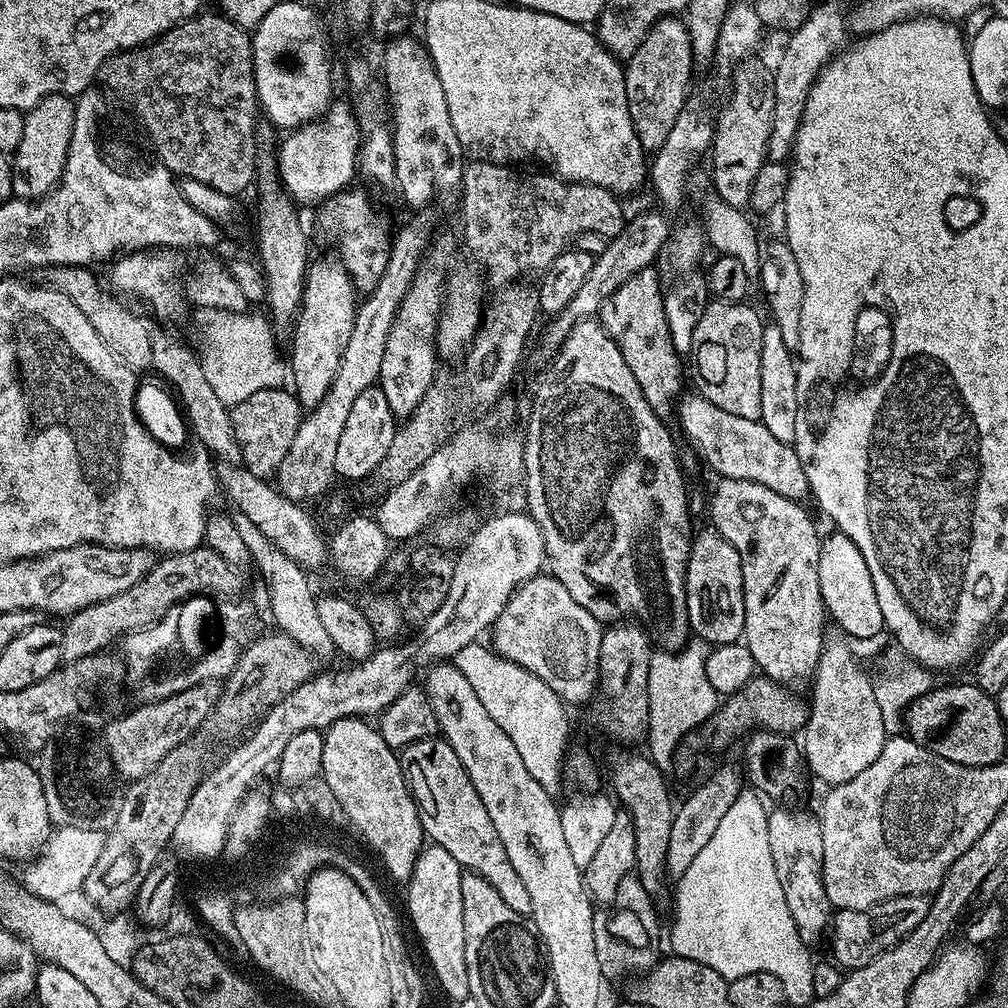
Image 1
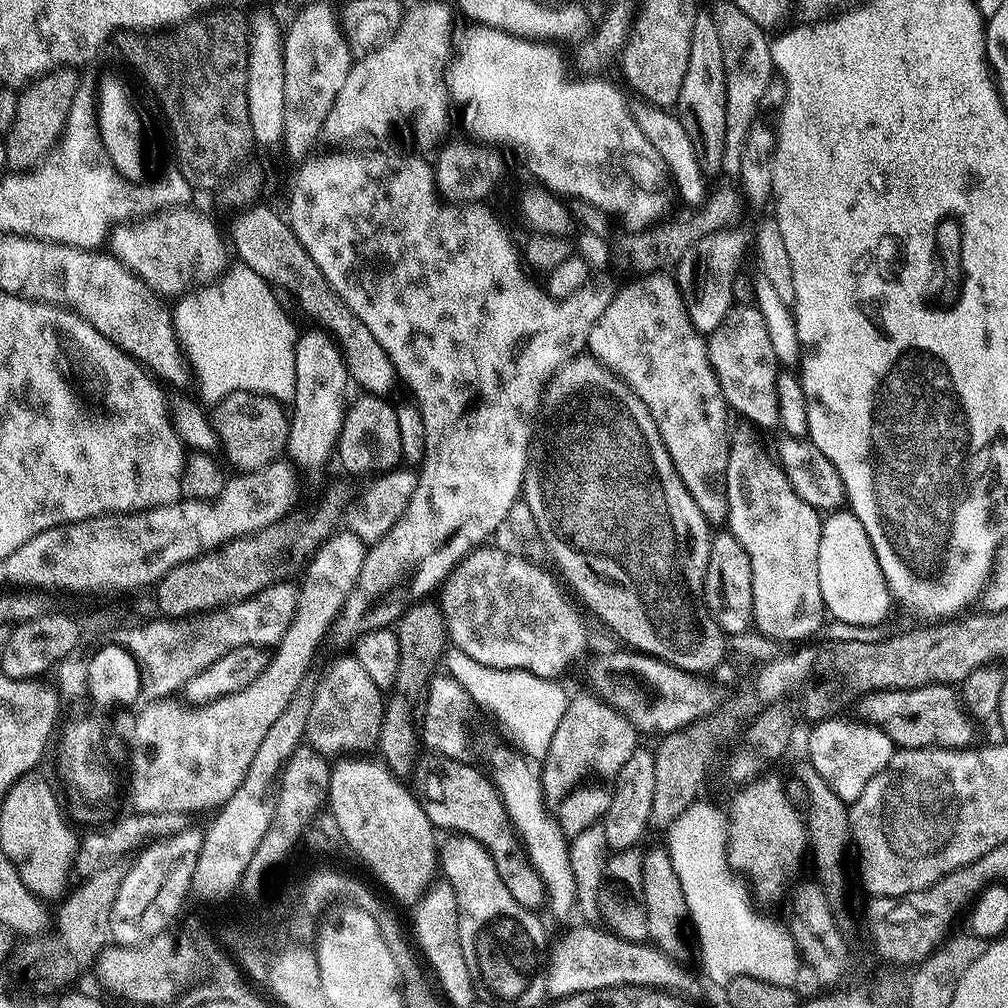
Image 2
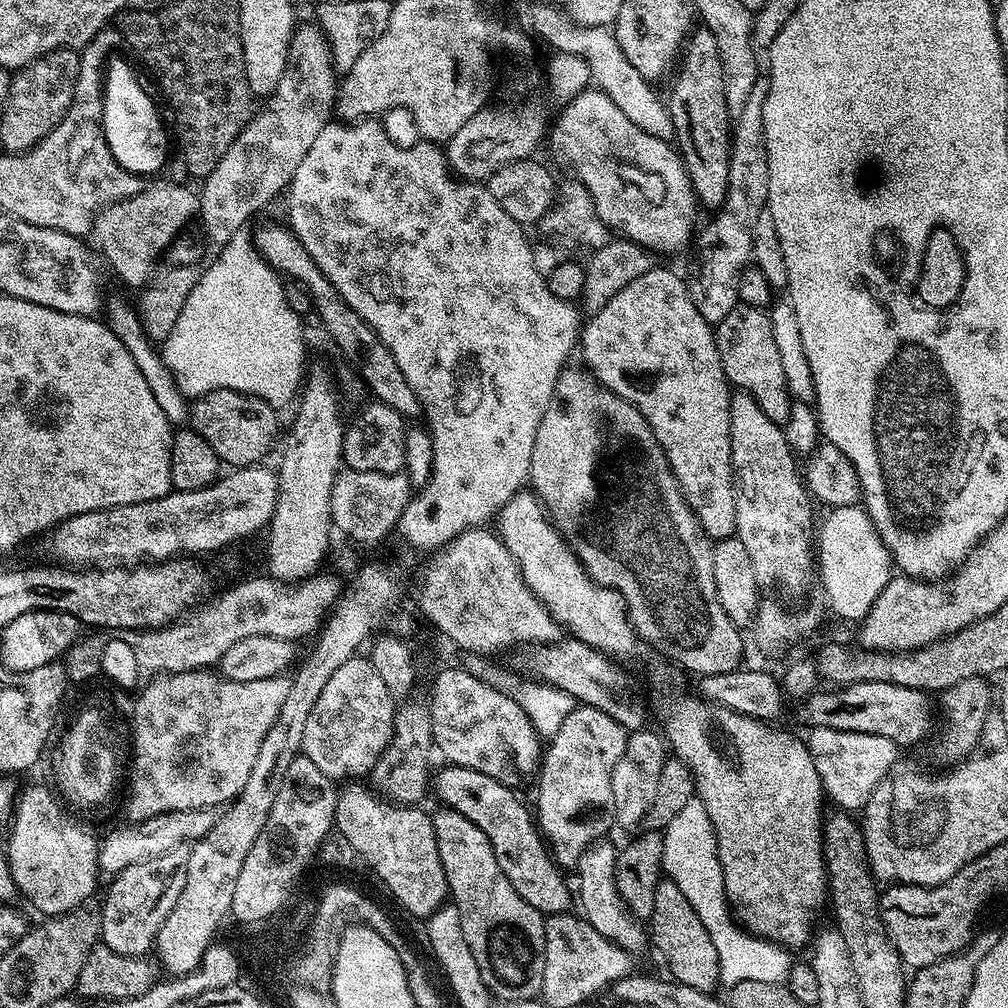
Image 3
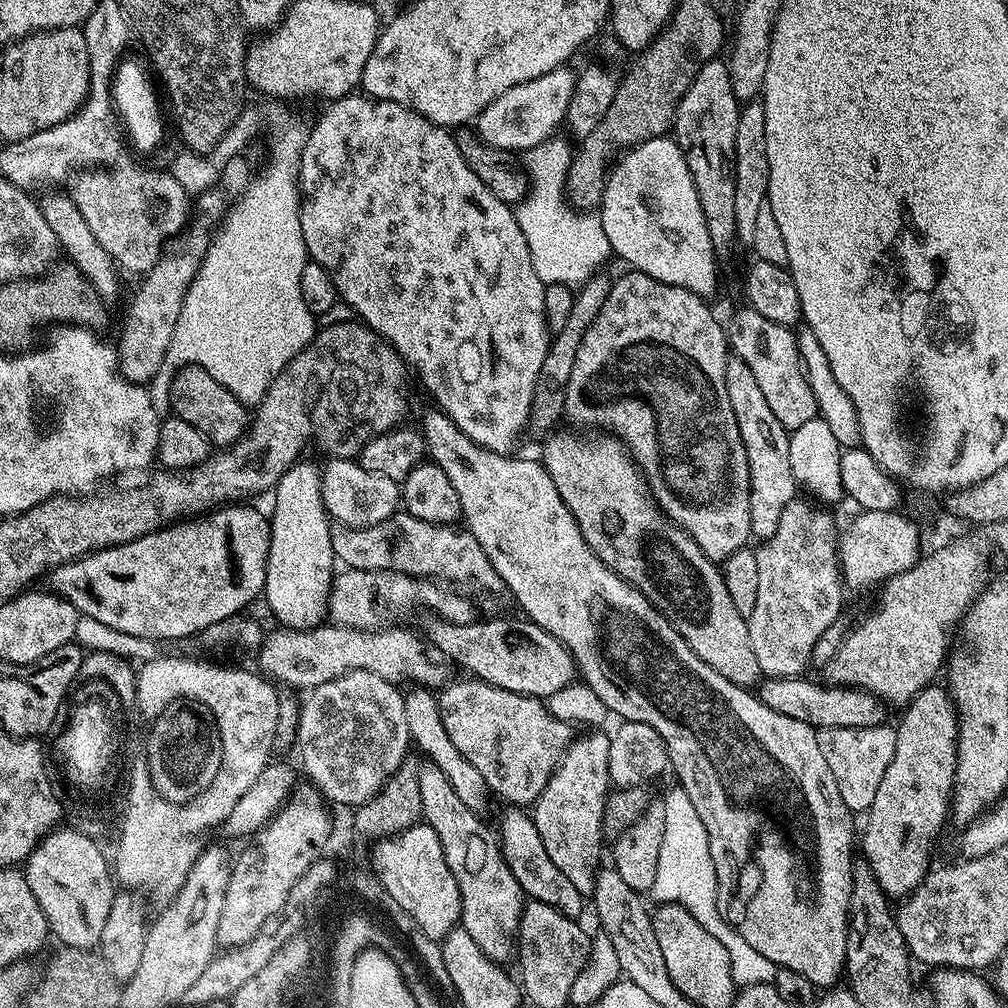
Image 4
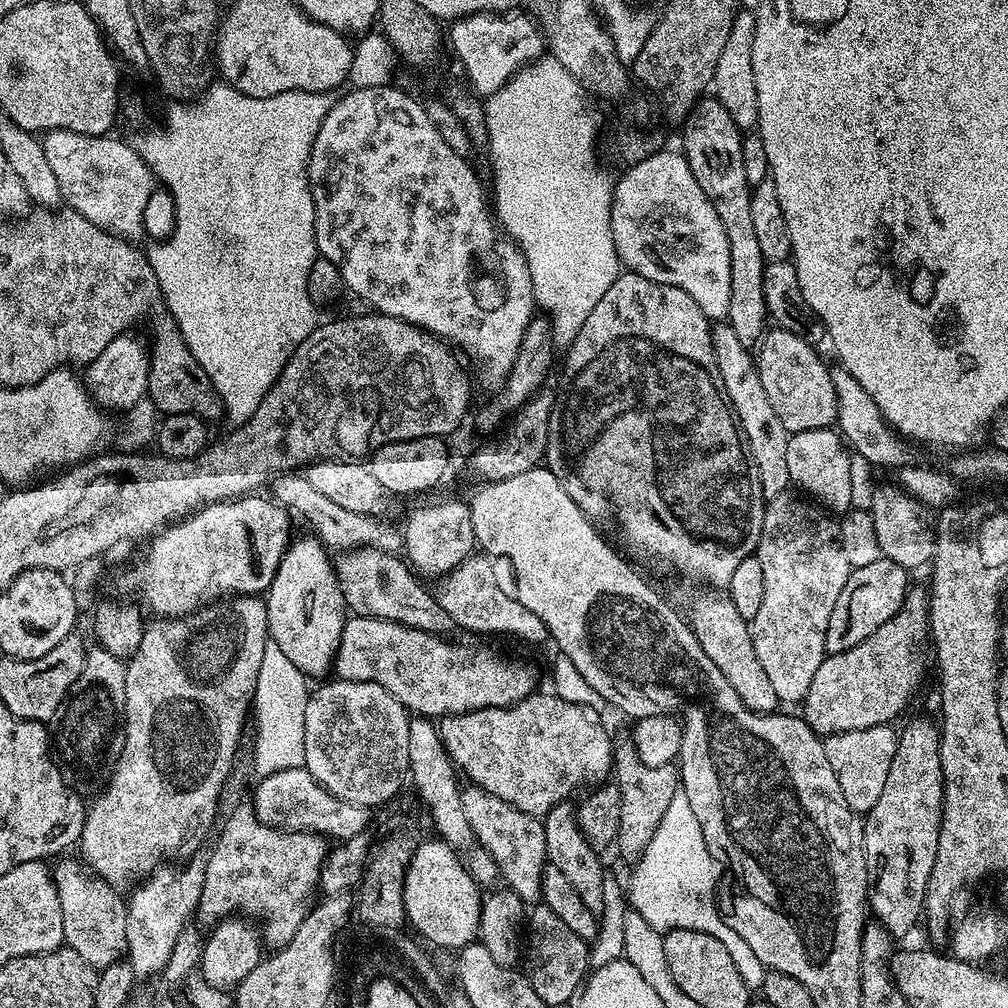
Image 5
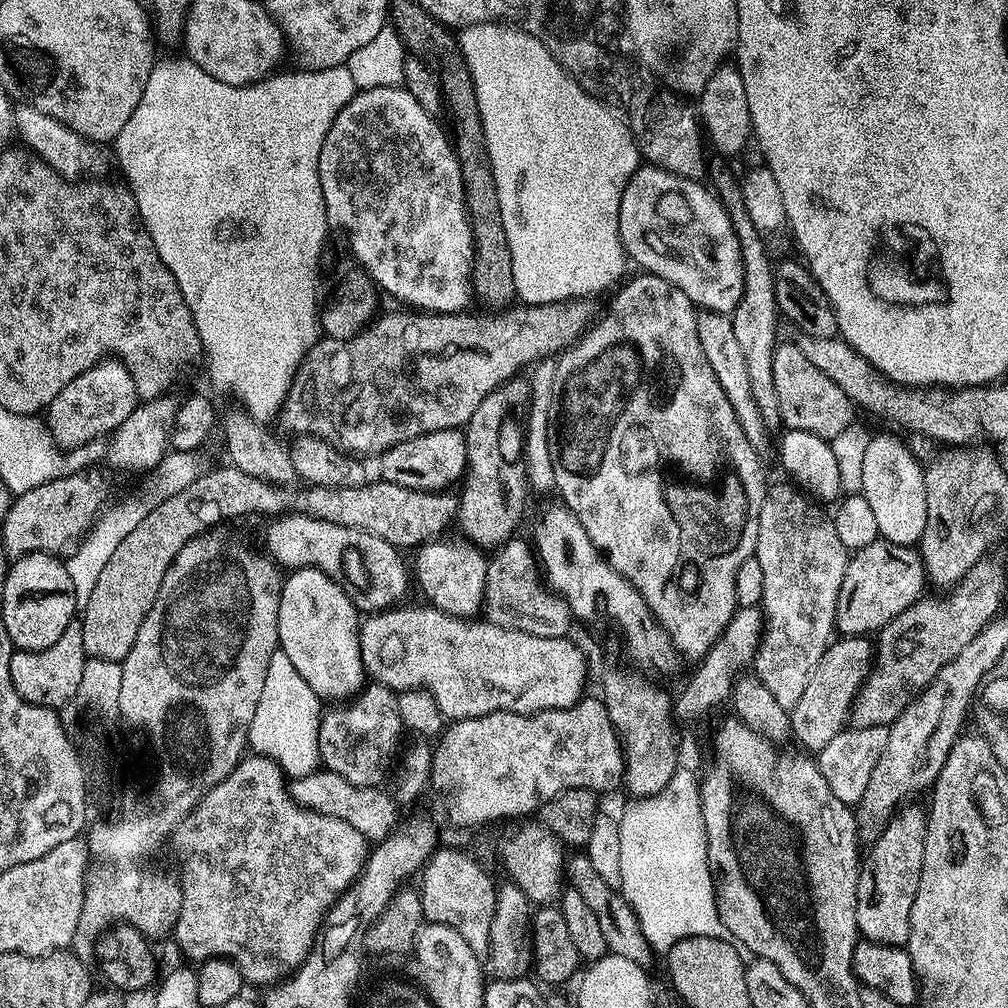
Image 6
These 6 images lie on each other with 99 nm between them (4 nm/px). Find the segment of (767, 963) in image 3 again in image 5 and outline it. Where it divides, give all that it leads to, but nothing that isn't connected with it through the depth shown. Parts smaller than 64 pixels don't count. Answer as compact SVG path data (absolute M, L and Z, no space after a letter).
M684 791L674 794L674 799L670 801L670 806L666 806L666 814L662 814L662 820L658 822L658 830L654 830L654 838L646 846L646 850L635 861L632 872L632 881L627 881L626 895L631 911L642 914L646 922L654 930L666 933L675 928L682 930L698 930L702 934L710 934L710 938L718 938L722 946L726 946L726 951L730 958L734 958L734 966L738 966L738 974L742 974L742 982L746 982L749 990L760 990L764 987L764 964L758 959L758 954L750 950L746 941L734 934L730 926L720 917L718 907L718 865L712 859L710 850L706 846L706 838L702 838L702 826L698 826L698 817L690 807L690 802L686 798Z

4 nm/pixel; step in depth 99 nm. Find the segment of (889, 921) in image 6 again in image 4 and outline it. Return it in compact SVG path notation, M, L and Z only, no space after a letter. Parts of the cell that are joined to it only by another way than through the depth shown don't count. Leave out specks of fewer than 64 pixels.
M933 682L917 694L903 709L904 717L896 724L896 750L878 784L874 802L867 811L866 826L862 836L862 856L871 866L879 885L889 899L902 900L913 893L930 870L932 842L940 827L950 816L952 787L956 781L956 739L960 720L956 716L956 703L948 695L947 687Z

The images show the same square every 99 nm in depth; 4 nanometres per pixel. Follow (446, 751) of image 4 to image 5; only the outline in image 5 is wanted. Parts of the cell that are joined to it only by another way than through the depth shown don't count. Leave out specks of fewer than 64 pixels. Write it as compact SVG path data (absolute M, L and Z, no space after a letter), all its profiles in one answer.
M474 783L461 787L460 797L466 822L470 822L470 830L474 830L477 845L486 849L490 858L494 858L500 871L499 879L511 892L518 894L518 898L522 898L524 905L539 905L542 874L548 864L543 819L502 802L502 798L482 790Z

